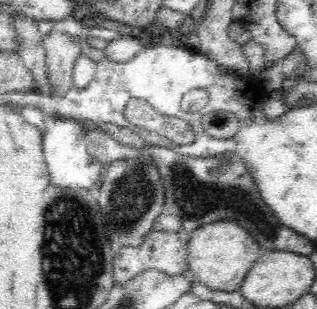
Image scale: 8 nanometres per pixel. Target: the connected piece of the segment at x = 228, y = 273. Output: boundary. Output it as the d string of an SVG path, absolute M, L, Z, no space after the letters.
M216 220L194 229L186 236L188 270L197 282L212 290L238 291L249 268L261 255L249 232L236 220Z

